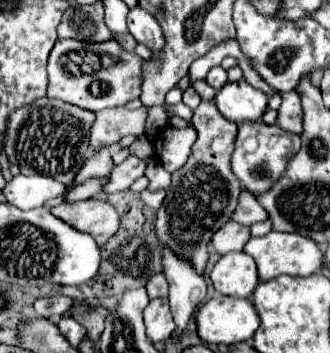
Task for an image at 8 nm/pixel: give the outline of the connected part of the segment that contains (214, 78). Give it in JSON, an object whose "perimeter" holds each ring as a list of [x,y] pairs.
{"perimeter":[[[215,66],[215,68],[211,68],[209,70],[209,74],[207,74],[207,84],[211,84],[215,90],[219,90],[219,88],[223,88],[225,84],[227,84],[227,72],[221,68],[221,66]]]}

